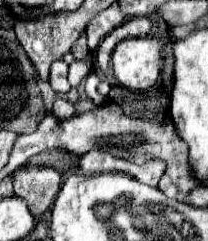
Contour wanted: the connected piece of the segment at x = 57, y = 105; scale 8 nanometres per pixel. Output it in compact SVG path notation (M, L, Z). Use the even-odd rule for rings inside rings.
M58 97L58 99L54 101L54 109L52 109L52 113L54 113L56 119L70 119L70 117L76 117L76 115L78 115L76 107L74 107L70 101L62 99L62 97Z

